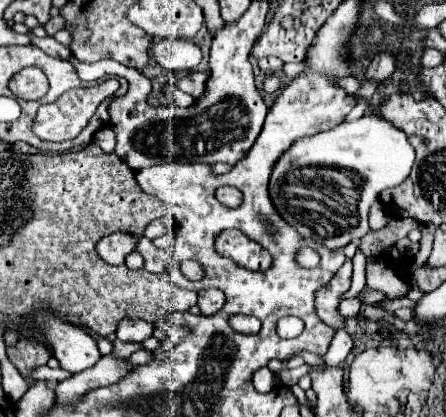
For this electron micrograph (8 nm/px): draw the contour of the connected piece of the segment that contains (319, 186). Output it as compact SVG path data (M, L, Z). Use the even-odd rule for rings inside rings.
M363 114L359 120L297 140L277 160L269 180L269 194L279 214L303 238L311 236L311 240L325 244L329 250L341 250L369 232L367 216L371 204L379 200L383 190L401 184L409 176L413 162L415 150L403 130L381 116ZM329 168L345 168L365 180L359 186L359 200L341 198L341 186L325 182L331 180Z

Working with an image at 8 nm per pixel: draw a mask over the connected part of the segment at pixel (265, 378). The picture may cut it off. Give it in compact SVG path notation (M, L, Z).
M259 368L253 374L253 384L255 384L257 392L271 392L271 388L275 386L275 376L269 368Z

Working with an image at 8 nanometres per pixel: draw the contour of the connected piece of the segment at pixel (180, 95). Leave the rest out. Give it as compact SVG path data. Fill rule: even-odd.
M171 88L171 94L173 94L173 102L175 106L191 106L195 102L195 98L187 92L181 92L179 88Z

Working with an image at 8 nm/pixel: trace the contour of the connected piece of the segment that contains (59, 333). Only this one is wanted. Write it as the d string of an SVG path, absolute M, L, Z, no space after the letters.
M39 312L35 318L29 318L43 334L47 344L51 344L55 358L59 360L59 368L77 374L91 366L95 366L101 358L95 338L79 326L67 324L67 320L59 320L51 312Z

